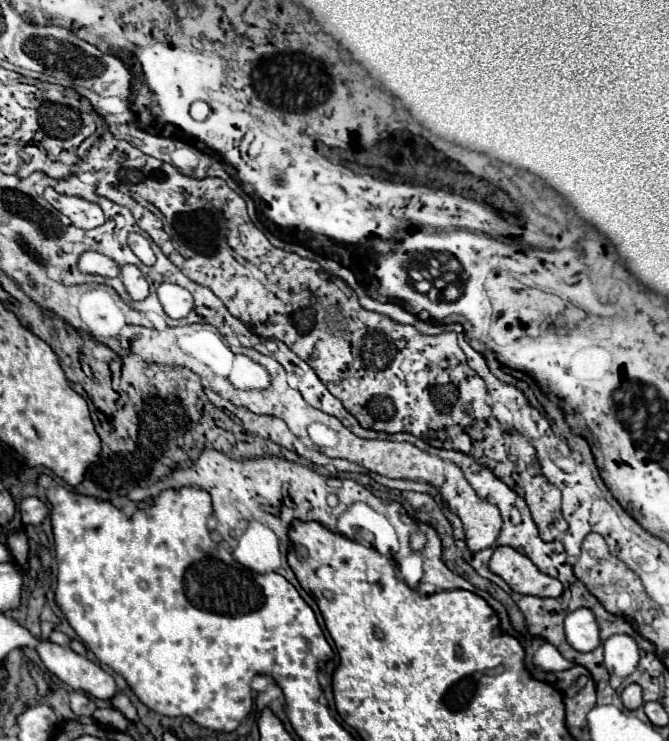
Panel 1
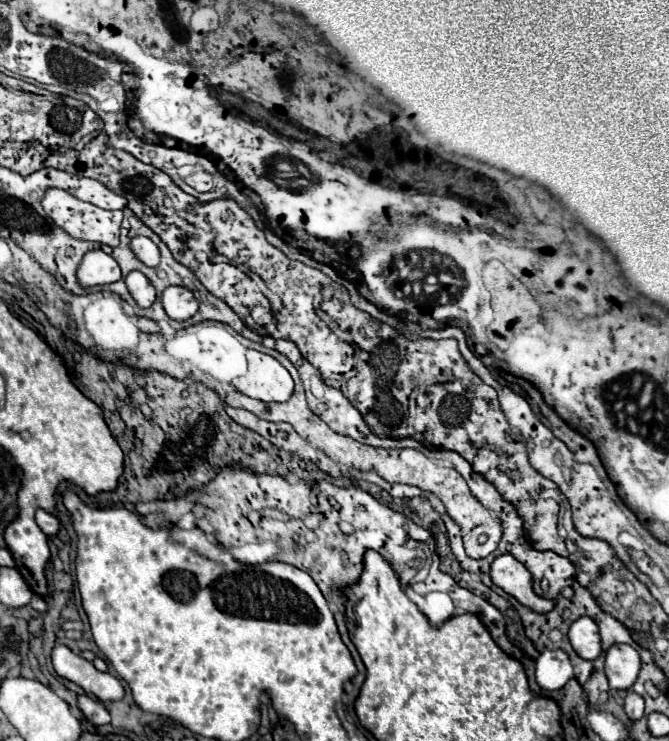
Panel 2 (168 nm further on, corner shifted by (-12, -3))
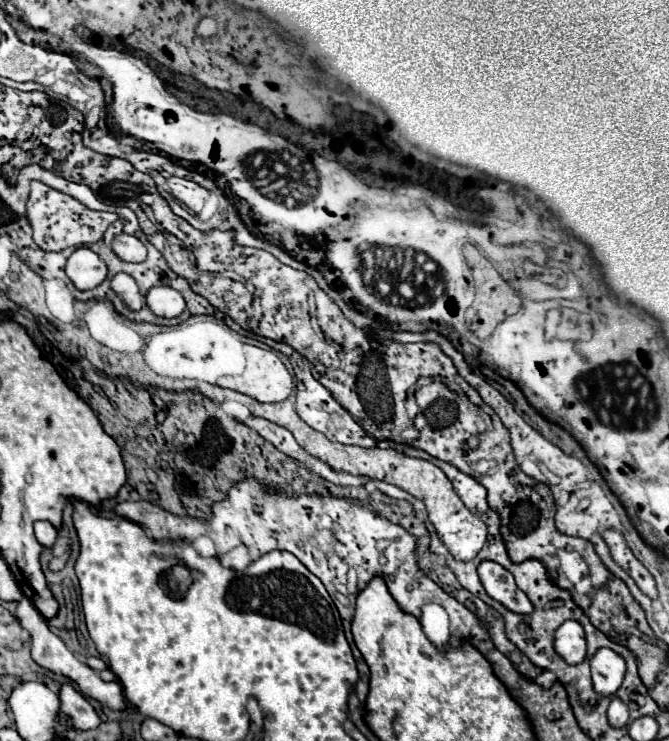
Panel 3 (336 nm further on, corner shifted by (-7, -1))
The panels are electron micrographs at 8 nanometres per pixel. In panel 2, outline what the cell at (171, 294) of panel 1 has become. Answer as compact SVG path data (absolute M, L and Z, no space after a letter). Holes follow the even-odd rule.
M168 286L162 292L160 300L162 300L166 314L174 320L188 320L198 310L198 302L196 302L194 294L184 286Z

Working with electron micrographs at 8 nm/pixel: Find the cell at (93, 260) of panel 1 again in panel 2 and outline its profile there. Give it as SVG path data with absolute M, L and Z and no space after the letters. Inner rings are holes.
M90 250L88 254L84 254L76 278L80 282L80 286L90 288L90 286L98 286L98 284L110 284L122 278L120 266L118 262L108 256L102 250Z

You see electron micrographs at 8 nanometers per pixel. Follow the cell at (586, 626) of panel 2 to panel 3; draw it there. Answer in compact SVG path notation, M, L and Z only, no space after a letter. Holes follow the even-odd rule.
M577 620L563 622L555 632L555 650L569 662L579 664L587 656L587 642L583 626Z

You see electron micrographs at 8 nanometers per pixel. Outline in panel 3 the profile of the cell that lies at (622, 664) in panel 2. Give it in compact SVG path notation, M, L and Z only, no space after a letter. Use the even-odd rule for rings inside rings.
M601 648L591 658L593 688L599 694L615 694L625 678L625 658L611 648Z

